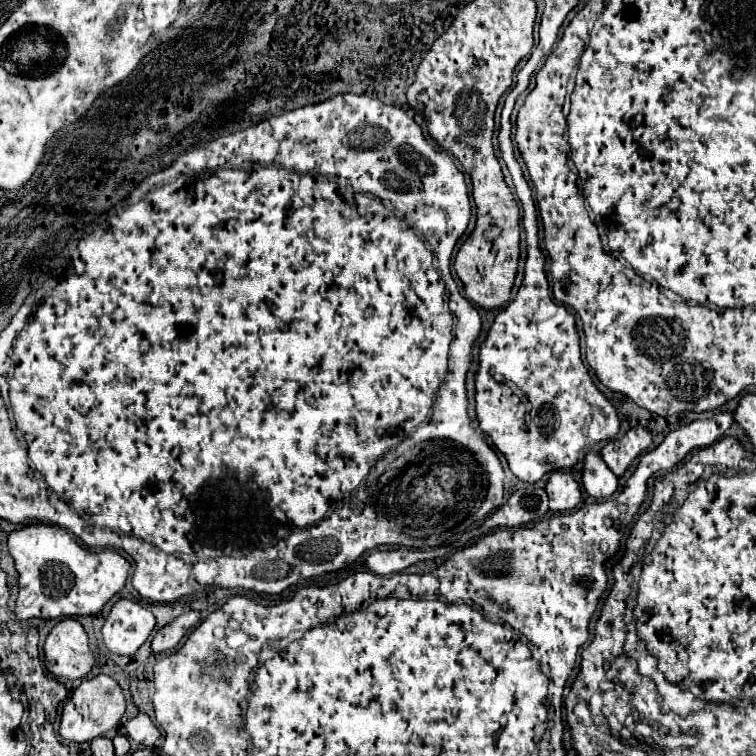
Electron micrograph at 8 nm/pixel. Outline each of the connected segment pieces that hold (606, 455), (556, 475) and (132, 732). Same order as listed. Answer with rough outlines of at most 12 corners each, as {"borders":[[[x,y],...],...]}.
{"borders":[[[634,426],[606,442],[600,456],[616,476],[650,444],[650,430]],[[556,470],[546,482],[552,512],[582,502],[580,484]],[[146,714],[126,724],[130,740],[152,746],[160,730]]]}

